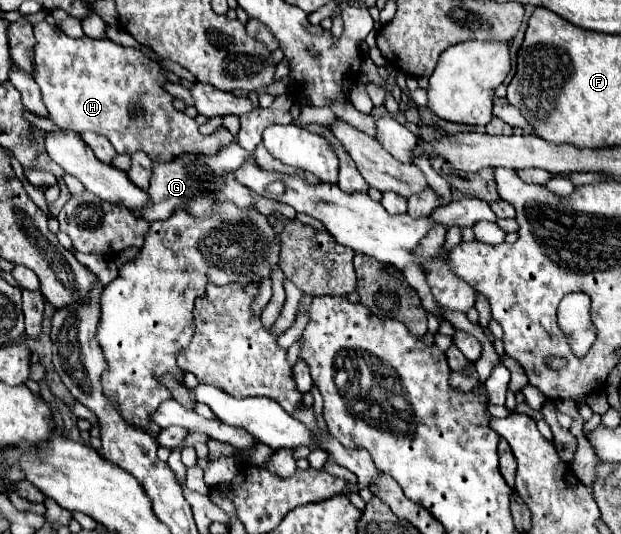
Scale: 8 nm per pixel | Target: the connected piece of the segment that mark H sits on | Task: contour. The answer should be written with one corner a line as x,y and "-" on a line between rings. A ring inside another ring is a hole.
39,22
33,26
35,32
35,82
41,88
43,102
49,110
49,118
61,126
63,130
73,130
81,133
86,131
97,132
109,138
117,154
133,154
137,150
143,150
147,154
161,154
161,162
169,162
171,158
183,154
183,152
199,152
199,154
215,154
231,140
239,140
241,146
249,152
255,150
255,146
261,142
261,134
271,124
289,124
293,122
289,108
293,106
293,100
289,96
277,96
269,110
257,108
248,114
241,116
241,132
239,136
229,134
229,130
221,128
219,132
211,136
203,136
197,130
197,124
193,118
185,116
183,112
173,108
173,96
161,88
161,82
165,82
161,74
161,66
153,60
149,60
139,48
123,48
111,40
91,40
91,38
69,38
59,28
49,26
47,22

